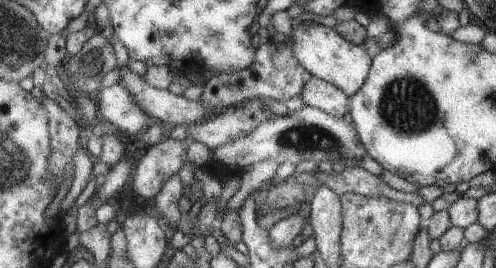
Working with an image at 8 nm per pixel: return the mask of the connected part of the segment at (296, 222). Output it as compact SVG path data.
M306 203L300 204L299 209L283 219L277 220L270 229L268 229L269 239L273 241L275 247L285 249L291 246L293 238L299 235L303 225L309 223L310 207Z

